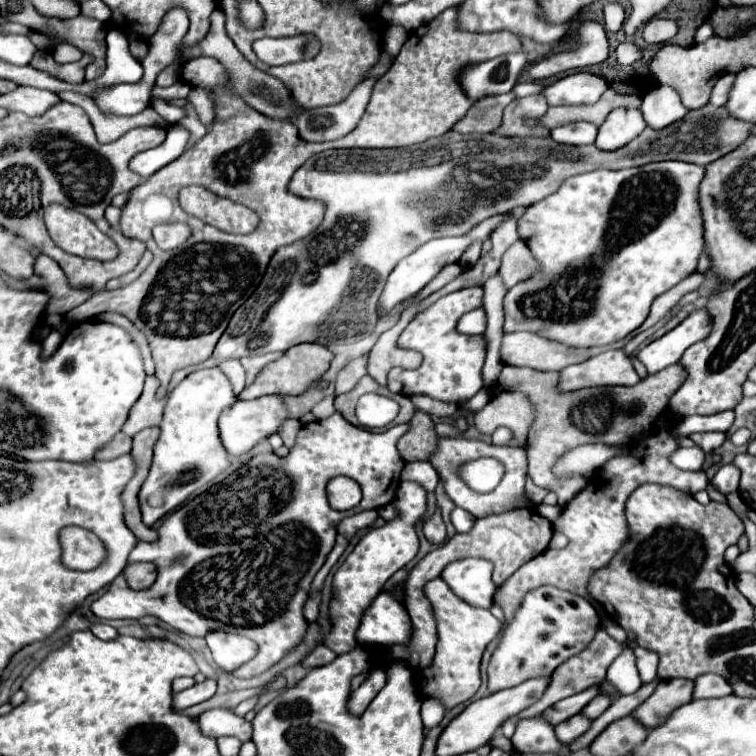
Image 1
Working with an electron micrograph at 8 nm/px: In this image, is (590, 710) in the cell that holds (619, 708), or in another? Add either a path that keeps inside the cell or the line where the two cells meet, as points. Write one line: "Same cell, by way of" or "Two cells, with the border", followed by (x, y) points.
Two cells, with the border (593, 721), (596, 720), (598, 716), (601, 716), (613, 704), (615, 696)

